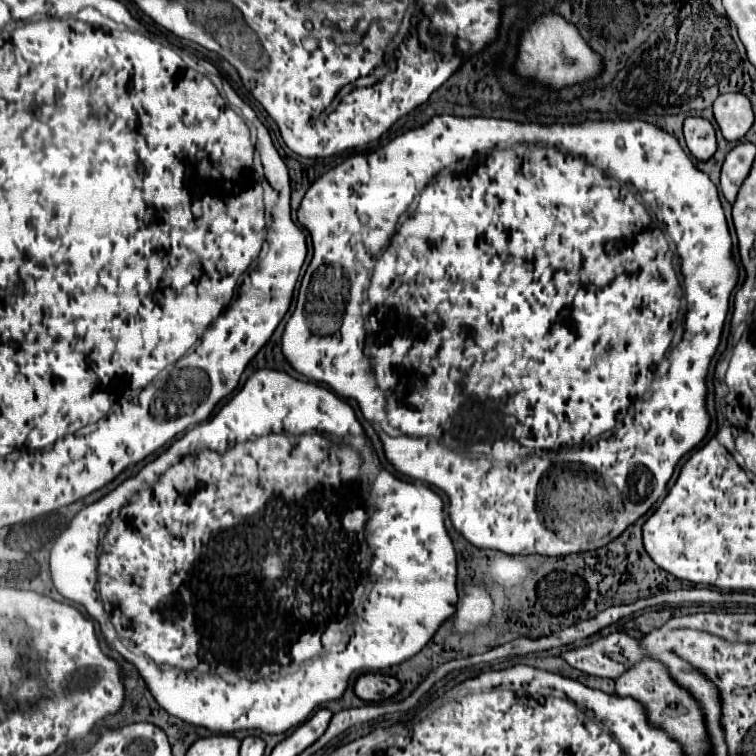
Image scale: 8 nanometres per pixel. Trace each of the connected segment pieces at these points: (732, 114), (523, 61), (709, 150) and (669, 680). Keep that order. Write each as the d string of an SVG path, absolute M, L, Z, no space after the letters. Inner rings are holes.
M743 93L719 95L719 99L715 99L713 103L713 113L727 141L741 139L755 121L751 101Z
M545 13L529 29L525 29L515 67L523 77L535 77L541 83L549 83L553 89L561 89L597 75L601 69L601 57L581 39L575 25L563 17Z
M689 115L685 119L683 131L685 131L687 147L695 159L707 161L713 157L717 149L717 137L715 137L715 127L705 117Z
M645 655L641 661L631 665L629 671L625 671L617 681L615 681L615 693L617 695L631 695L637 701L641 701L647 709L647 715L651 723L663 727L667 733L671 733L675 739L685 739L693 741L695 737L701 737L703 745L709 741L709 731L705 723L705 713L699 701L685 689L681 687L663 665L659 665L659 659Z

